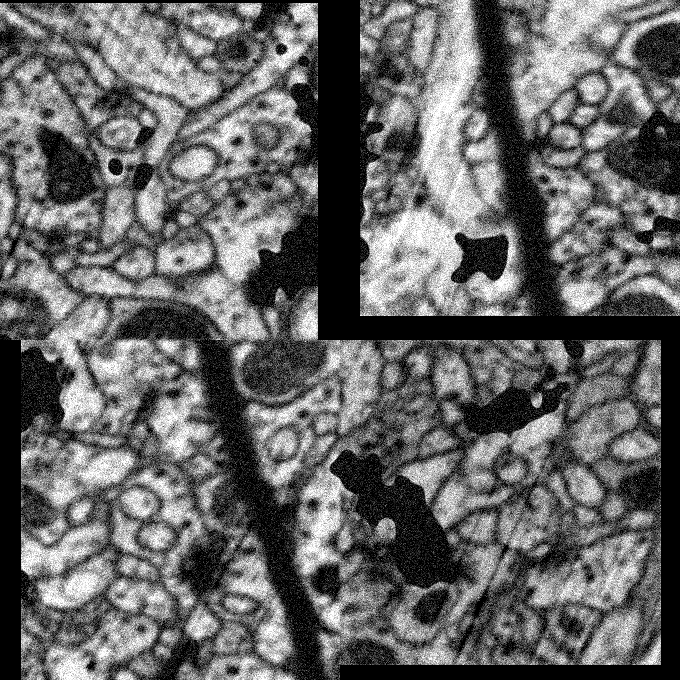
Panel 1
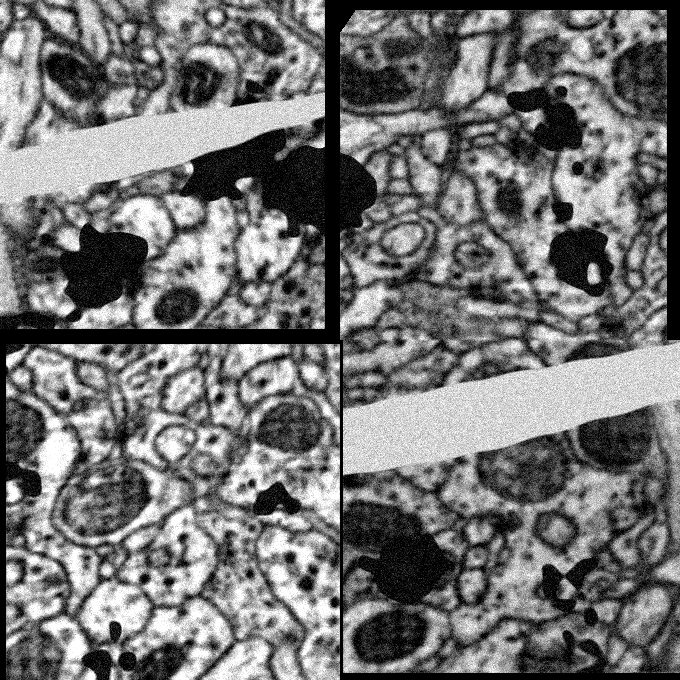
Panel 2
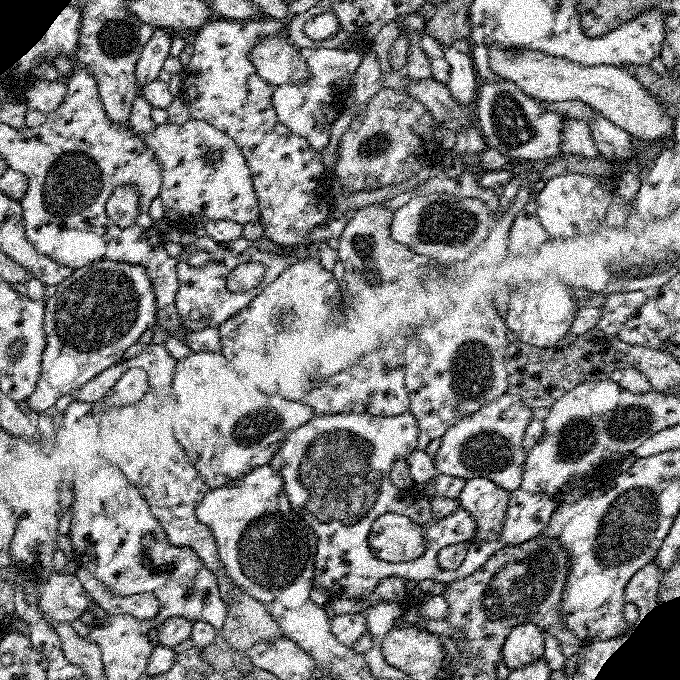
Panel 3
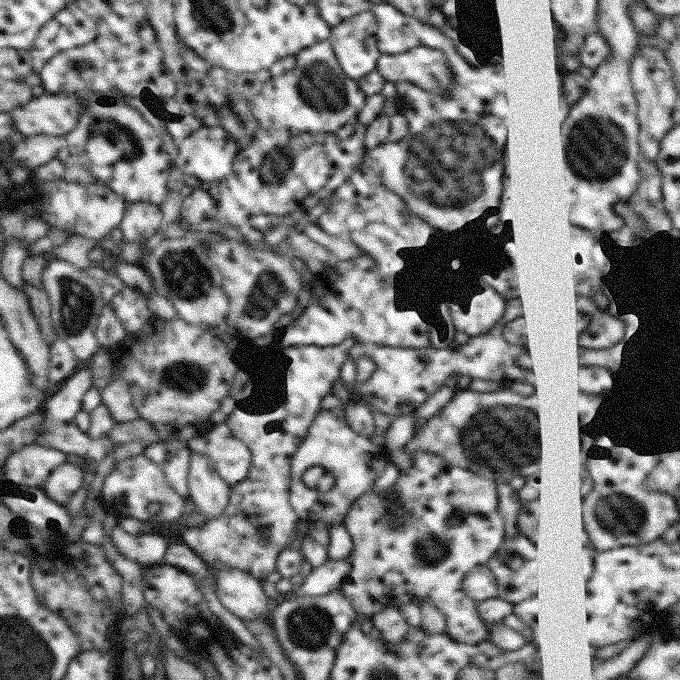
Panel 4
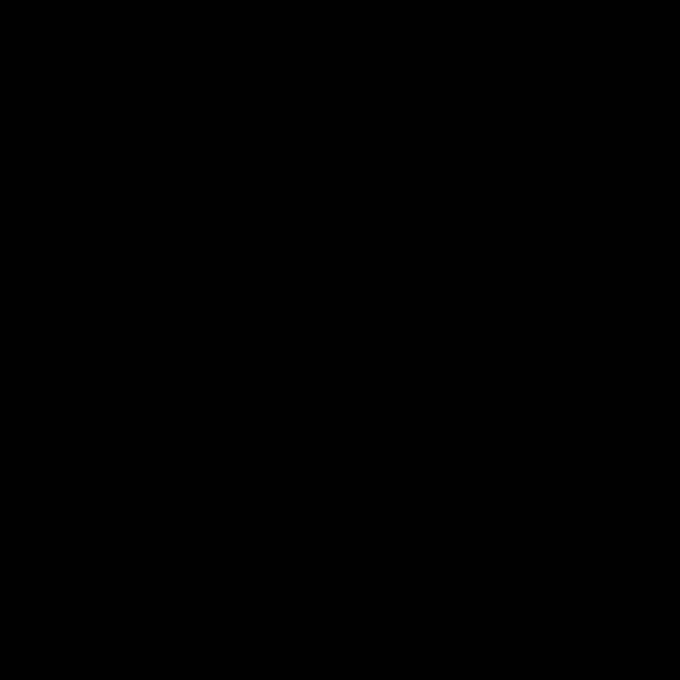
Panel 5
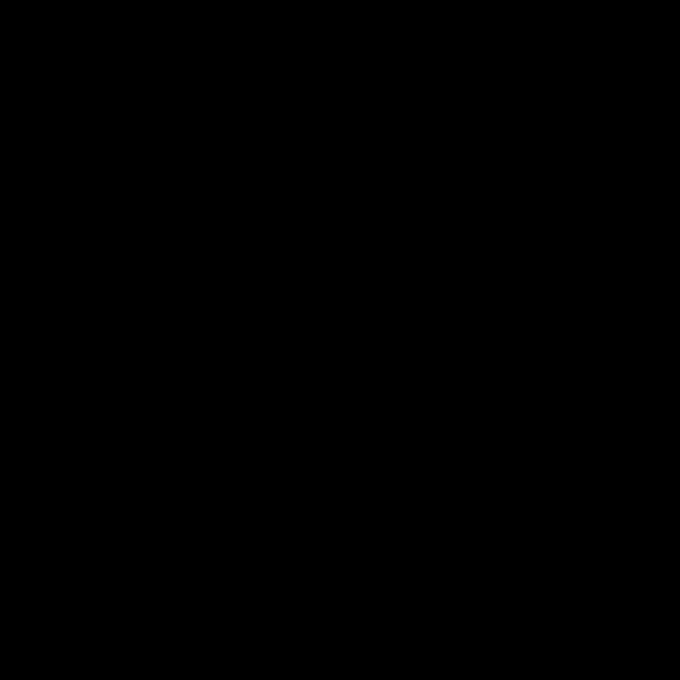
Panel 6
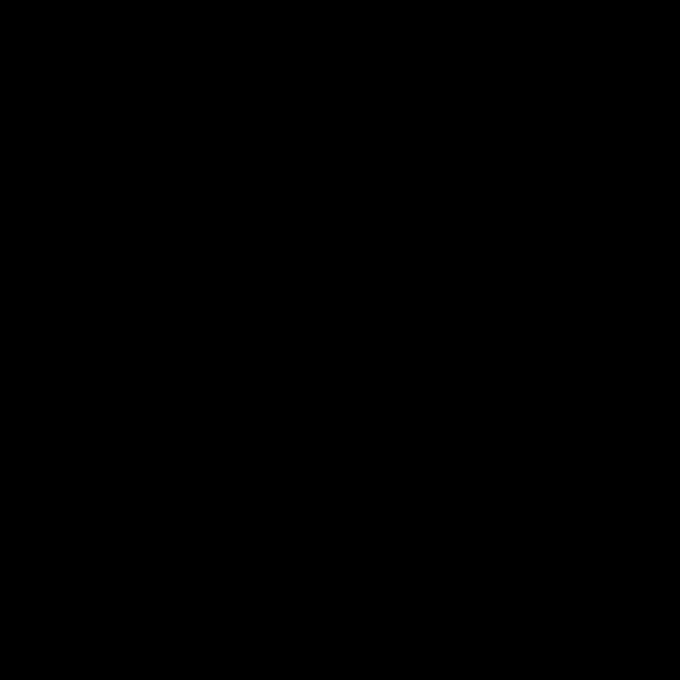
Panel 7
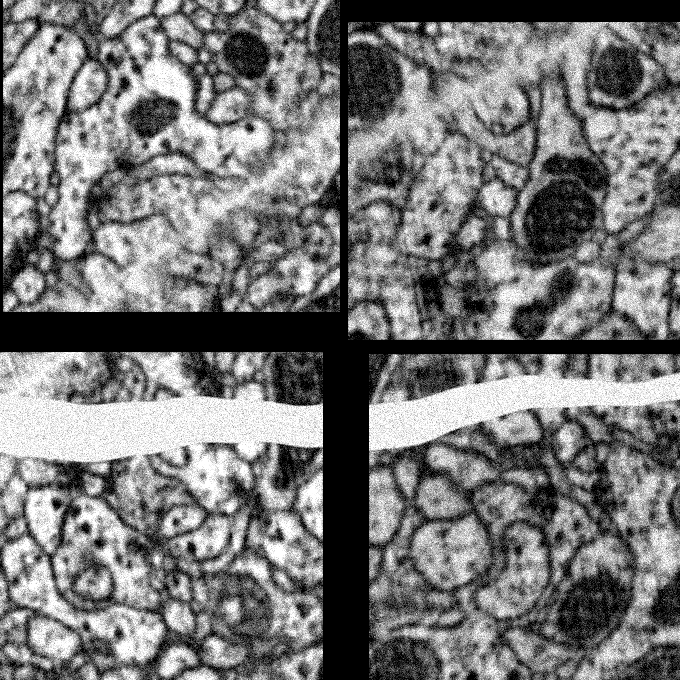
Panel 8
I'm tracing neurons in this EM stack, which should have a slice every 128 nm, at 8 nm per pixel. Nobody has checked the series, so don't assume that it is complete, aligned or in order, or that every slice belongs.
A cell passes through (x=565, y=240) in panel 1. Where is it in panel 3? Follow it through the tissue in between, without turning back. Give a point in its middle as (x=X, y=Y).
(x=375, y=384)

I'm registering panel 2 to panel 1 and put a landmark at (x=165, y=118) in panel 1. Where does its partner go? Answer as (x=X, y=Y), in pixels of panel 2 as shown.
(x=433, y=277)

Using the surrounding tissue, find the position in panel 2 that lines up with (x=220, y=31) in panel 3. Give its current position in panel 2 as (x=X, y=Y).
(x=455, y=156)

